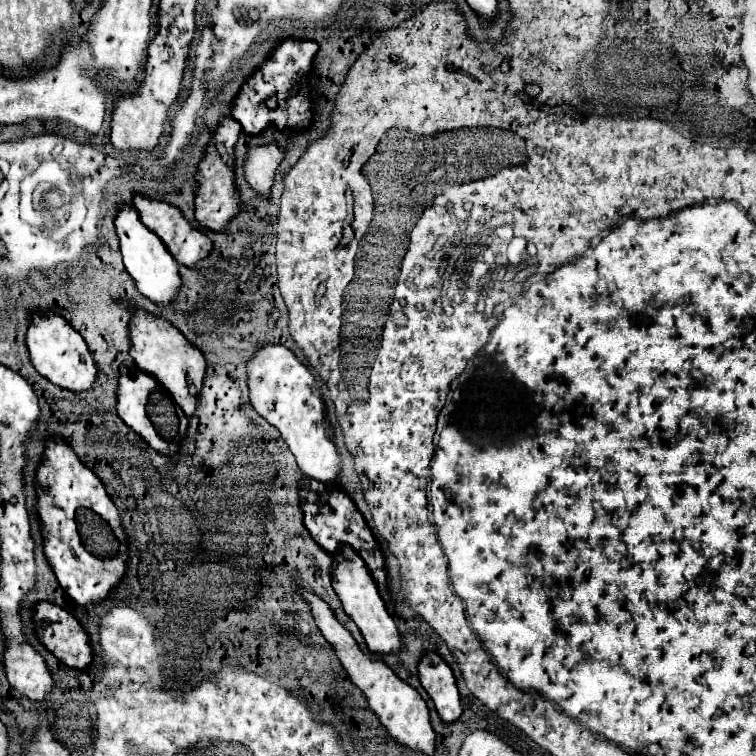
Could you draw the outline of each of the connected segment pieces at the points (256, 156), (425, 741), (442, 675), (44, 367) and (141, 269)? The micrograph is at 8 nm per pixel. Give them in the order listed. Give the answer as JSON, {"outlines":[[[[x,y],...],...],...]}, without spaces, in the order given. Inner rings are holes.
{"outlines":[[[[260,146],[260,148],[252,148],[248,152],[246,164],[244,164],[246,180],[262,196],[270,194],[270,188],[274,182],[274,172],[276,172],[280,160],[282,160],[282,152],[276,146]]],[[[304,590],[302,596],[308,600],[308,604],[312,606],[312,614],[316,618],[316,624],[320,628],[320,632],[324,634],[324,638],[332,644],[332,648],[336,650],[342,666],[346,668],[350,680],[364,692],[368,706],[378,714],[380,722],[386,726],[386,730],[390,732],[390,736],[394,740],[398,740],[404,746],[410,746],[414,750],[420,750],[424,754],[432,754],[434,752],[434,730],[430,726],[428,720],[428,706],[422,700],[422,696],[404,680],[400,680],[384,662],[380,660],[370,660],[368,654],[364,654],[356,640],[352,638],[352,634],[336,620],[336,616],[332,614],[332,610],[328,608],[326,602],[322,602],[316,594],[312,594],[310,590]]],[[[434,652],[422,656],[418,664],[420,684],[432,698],[444,724],[454,724],[462,716],[462,702],[450,666]]],[[[36,314],[28,328],[26,344],[28,344],[30,360],[32,360],[34,368],[44,378],[48,378],[52,384],[66,388],[70,392],[92,390],[92,386],[96,382],[96,374],[98,374],[96,362],[84,342],[84,338],[72,326],[68,326],[68,322],[64,322],[62,316],[58,318],[58,314]]],[[[122,206],[122,210],[118,214],[120,216],[116,216],[114,224],[116,224],[116,234],[120,238],[120,250],[124,256],[124,266],[128,270],[128,274],[132,276],[132,280],[136,282],[138,292],[142,296],[146,296],[156,306],[174,304],[178,294],[180,294],[180,286],[182,286],[180,264],[172,258],[172,254],[162,244],[162,240],[140,222],[136,208]]]]}

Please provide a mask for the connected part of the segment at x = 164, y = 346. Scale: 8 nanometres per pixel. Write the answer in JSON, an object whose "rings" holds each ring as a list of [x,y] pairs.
{"rings":[[[134,314],[130,322],[130,336],[130,354],[136,366],[140,366],[140,370],[146,370],[146,374],[152,374],[164,386],[164,390],[168,390],[168,394],[184,410],[186,416],[196,414],[198,394],[202,390],[208,368],[204,354],[196,346],[192,346],[172,324],[162,318],[152,318],[148,314]]]}

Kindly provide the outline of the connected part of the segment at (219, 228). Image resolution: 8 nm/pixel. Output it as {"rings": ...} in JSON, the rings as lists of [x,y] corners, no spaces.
{"rings":[[[222,118],[208,148],[206,154],[198,166],[198,192],[196,192],[196,220],[202,228],[208,228],[212,232],[224,232],[224,228],[230,224],[232,218],[236,218],[242,210],[240,192],[234,178],[234,146],[238,142],[242,128],[234,118]]]}

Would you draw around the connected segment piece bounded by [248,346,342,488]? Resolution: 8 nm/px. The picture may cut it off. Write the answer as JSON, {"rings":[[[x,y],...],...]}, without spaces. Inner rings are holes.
{"rings":[[[262,346],[248,362],[250,402],[254,410],[276,426],[296,456],[298,468],[306,478],[324,482],[332,488],[340,480],[342,458],[336,450],[334,428],[328,422],[320,386],[312,372],[284,346]]]}

